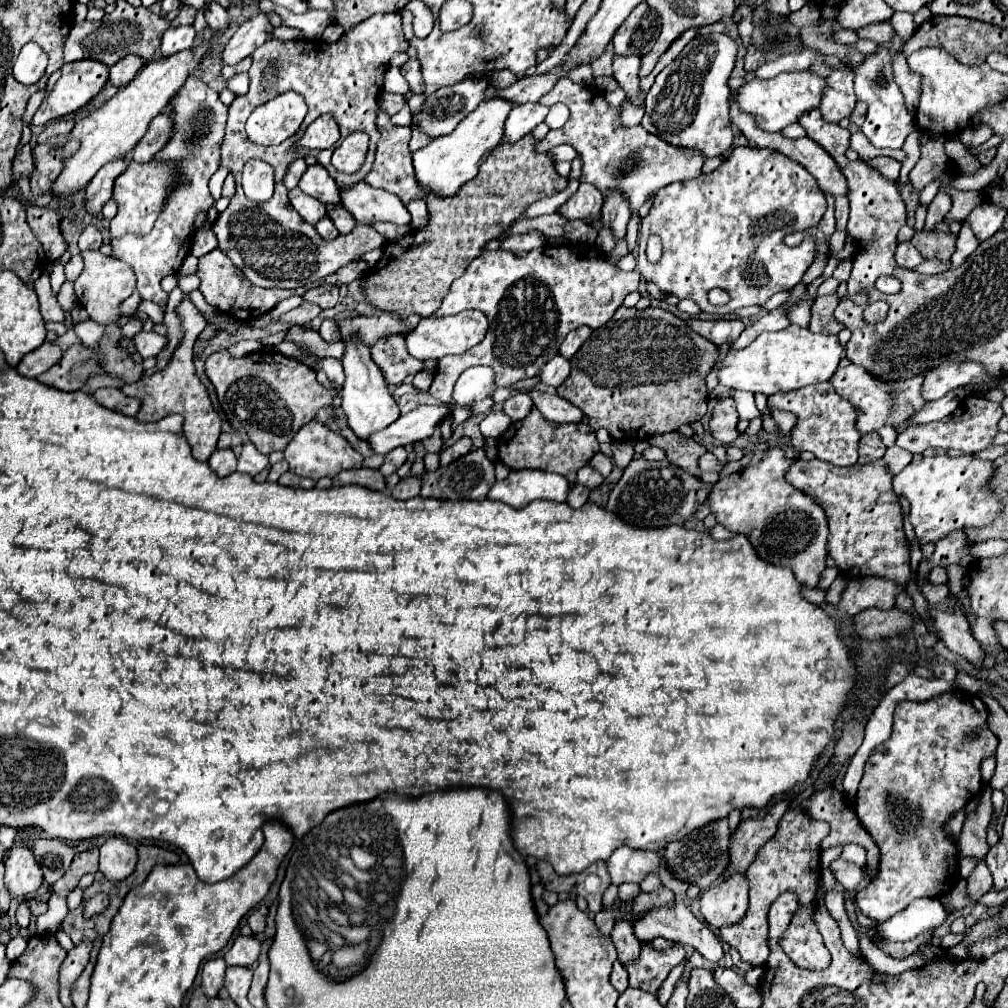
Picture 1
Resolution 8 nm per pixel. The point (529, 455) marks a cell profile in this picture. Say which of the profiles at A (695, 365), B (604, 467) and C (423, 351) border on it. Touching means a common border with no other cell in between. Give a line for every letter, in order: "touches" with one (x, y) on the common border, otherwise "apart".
A: touches (589, 425)
B: touches (592, 456)
C: apart

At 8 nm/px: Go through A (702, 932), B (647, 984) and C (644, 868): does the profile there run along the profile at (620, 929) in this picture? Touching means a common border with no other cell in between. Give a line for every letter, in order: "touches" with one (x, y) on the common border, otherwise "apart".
A: touches (634, 933)
B: touches (639, 956)
C: apart

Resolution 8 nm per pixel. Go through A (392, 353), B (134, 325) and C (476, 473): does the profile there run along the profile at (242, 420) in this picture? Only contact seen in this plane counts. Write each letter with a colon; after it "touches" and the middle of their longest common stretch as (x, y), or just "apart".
A: apart
B: apart
C: apart

